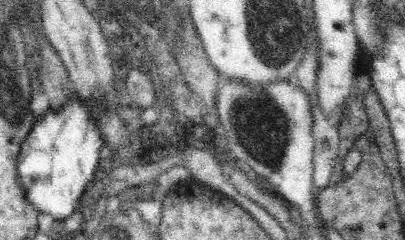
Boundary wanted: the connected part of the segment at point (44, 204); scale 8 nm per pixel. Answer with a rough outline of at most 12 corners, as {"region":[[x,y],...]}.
{"region":[[77,94],[17,156],[34,209],[64,220],[97,179],[102,133]]}

